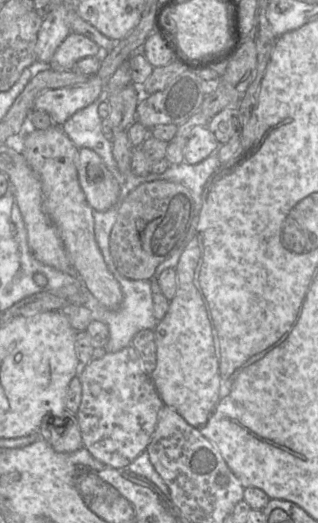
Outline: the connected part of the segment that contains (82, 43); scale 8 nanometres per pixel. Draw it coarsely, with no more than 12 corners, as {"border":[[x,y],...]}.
{"border":[[71,32],[49,66],[71,71],[80,59],[101,57],[88,37]]}

